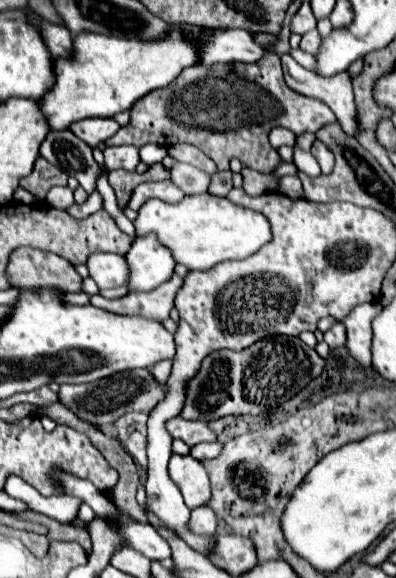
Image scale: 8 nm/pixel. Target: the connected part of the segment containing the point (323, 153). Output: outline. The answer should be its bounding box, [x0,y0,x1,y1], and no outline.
[312,142,334,174]

